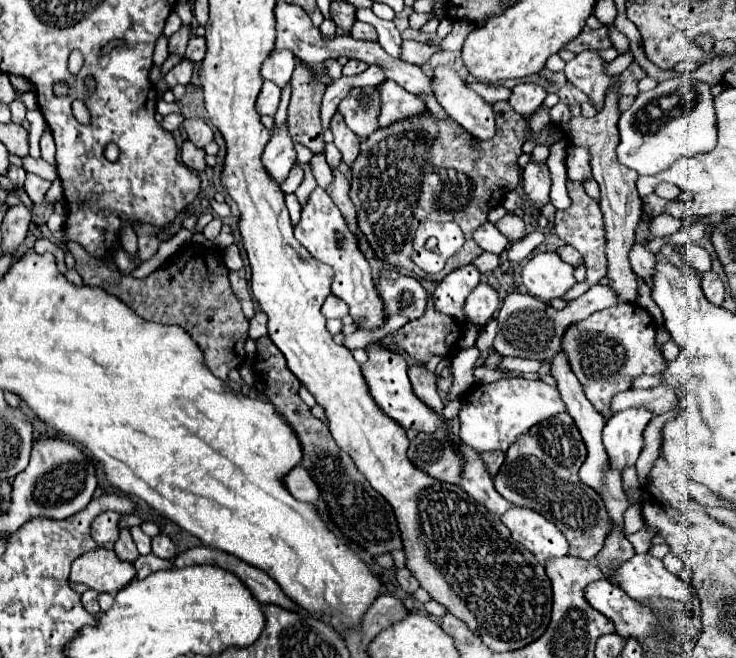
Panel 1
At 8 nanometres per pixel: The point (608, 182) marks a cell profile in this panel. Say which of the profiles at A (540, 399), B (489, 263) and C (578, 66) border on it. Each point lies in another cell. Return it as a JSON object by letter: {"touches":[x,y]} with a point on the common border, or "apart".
{"A":"apart","B":"apart","C":{"touches":[604,96]}}

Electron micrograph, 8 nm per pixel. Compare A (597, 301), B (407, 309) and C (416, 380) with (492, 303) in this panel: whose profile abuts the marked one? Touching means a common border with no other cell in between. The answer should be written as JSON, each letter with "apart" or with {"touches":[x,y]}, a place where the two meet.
{"A":{"touches":[499,307]},"B":"apart","C":"apart"}

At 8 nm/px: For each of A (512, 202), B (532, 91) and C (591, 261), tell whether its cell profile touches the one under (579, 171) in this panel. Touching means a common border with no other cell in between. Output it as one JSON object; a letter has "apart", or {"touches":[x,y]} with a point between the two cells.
{"A":"apart","B":"apart","C":{"touches":[575,181]}}

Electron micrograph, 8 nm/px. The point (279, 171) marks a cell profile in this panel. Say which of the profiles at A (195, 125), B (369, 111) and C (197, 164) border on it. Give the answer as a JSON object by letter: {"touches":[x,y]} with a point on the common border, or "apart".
{"A":"apart","B":"apart","C":"apart"}

